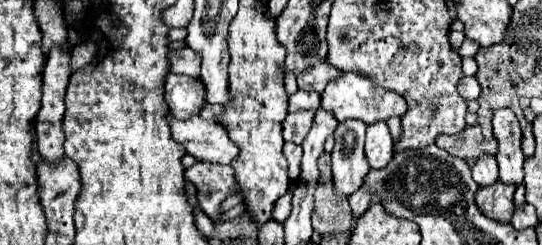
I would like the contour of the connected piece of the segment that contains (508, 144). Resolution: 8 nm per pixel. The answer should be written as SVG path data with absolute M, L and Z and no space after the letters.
M500 108L492 118L494 136L498 142L498 168L500 180L506 184L520 184L524 180L524 154L520 150L520 124L510 108Z

